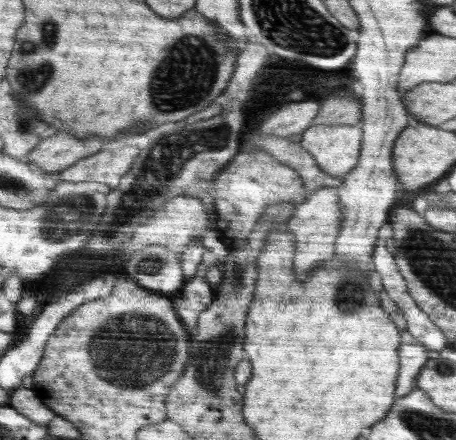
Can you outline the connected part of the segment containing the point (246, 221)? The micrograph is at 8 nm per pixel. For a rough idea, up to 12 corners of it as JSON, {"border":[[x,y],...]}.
{"border":[[263,151],[215,176],[217,236],[245,247],[273,204],[309,198],[301,174]]}

